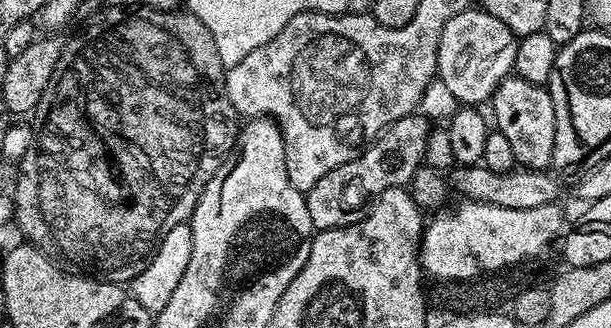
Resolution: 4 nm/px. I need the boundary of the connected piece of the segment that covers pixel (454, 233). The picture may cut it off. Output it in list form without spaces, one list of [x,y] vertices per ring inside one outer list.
[[[457,201],[454,207],[446,206],[424,224],[419,236],[419,264],[426,276],[434,275],[434,280],[443,279],[480,279],[490,273],[501,273],[512,263],[533,259],[549,242],[562,234],[561,211],[557,203],[535,205],[535,209],[507,209],[490,203]]]

